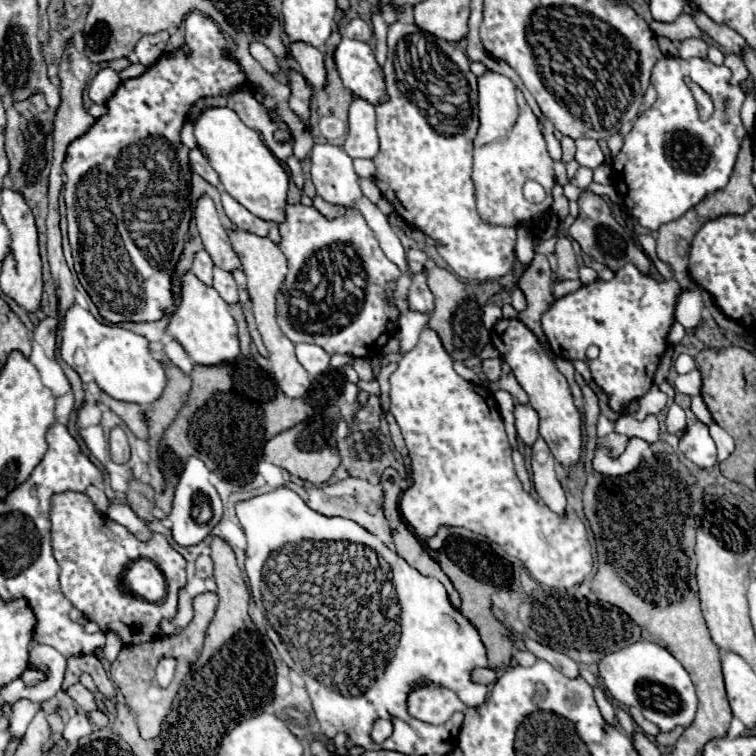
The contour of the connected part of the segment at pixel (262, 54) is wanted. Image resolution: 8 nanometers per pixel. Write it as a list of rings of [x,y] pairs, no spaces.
[[[253,42],[253,44],[249,46],[249,52],[251,52],[251,56],[253,56],[269,74],[275,74],[275,72],[279,70],[277,58],[275,58],[275,54],[273,54],[267,46],[263,46],[263,44],[259,44],[259,42]]]

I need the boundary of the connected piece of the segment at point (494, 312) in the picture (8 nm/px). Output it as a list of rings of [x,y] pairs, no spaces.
[[[493,302],[485,304],[485,308],[483,308],[483,322],[485,322],[485,326],[491,330],[497,320],[501,320],[501,308],[497,304],[493,304]]]

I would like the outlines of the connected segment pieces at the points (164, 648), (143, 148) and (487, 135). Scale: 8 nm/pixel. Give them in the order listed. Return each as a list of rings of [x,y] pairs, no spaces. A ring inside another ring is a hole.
[[[205,592],[199,594],[193,600],[193,618],[189,622],[189,626],[179,632],[173,638],[167,640],[155,640],[149,644],[141,644],[135,648],[123,646],[123,650],[119,652],[119,658],[111,664],[111,680],[115,682],[115,686],[119,686],[119,690],[123,692],[129,710],[137,716],[137,726],[139,732],[145,740],[151,740],[155,736],[159,736],[161,732],[161,724],[169,714],[169,708],[173,704],[173,698],[177,696],[177,690],[181,686],[183,676],[189,672],[189,662],[187,662],[187,654],[195,652],[199,654],[201,646],[203,646],[203,638],[205,638],[205,630],[209,626],[209,622],[213,620],[213,614],[217,610],[217,596],[213,592]],[[161,658],[175,658],[177,660],[177,670],[175,670],[175,678],[171,682],[171,686],[161,688],[157,678],[155,678],[155,666],[159,664]]]
[[[201,12],[185,18],[185,46],[173,56],[161,56],[149,70],[133,80],[121,82],[113,98],[107,102],[109,112],[67,148],[63,170],[67,174],[65,204],[69,222],[69,242],[75,260],[75,272],[101,316],[113,324],[119,322],[151,322],[159,320],[173,306],[171,274],[187,240],[191,220],[189,182],[191,168],[187,160],[189,148],[179,142],[179,132],[191,104],[203,96],[231,94],[247,84],[237,62],[225,54],[225,38],[219,26]],[[121,176],[127,180],[127,204],[121,206]],[[113,218],[123,246],[113,246]]]
[[[485,72],[479,78],[479,132],[475,136],[475,148],[473,148],[473,184],[475,184],[475,200],[477,200],[477,212],[479,218],[485,224],[495,224],[495,226],[511,226],[517,228],[519,224],[527,228],[535,228],[543,214],[551,206],[551,188],[555,184],[555,174],[553,174],[553,158],[547,152],[547,142],[543,138],[541,128],[537,126],[519,126],[519,104],[517,104],[517,88],[515,84],[501,74],[495,72]],[[527,180],[537,180],[543,188],[547,198],[541,204],[531,204],[523,198],[523,184]]]

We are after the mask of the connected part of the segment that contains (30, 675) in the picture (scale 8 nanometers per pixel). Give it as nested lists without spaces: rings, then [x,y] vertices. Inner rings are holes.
[[[27,668],[27,670],[21,674],[21,680],[27,684],[27,688],[43,682],[45,678],[47,678],[47,672],[41,672],[41,670],[37,670],[37,668]]]

